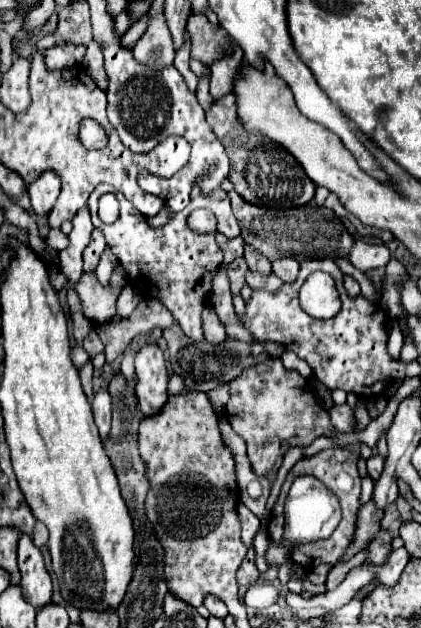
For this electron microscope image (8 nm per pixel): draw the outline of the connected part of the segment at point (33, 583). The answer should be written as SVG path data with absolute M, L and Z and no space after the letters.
M22 535L18 541L18 567L20 567L20 587L24 597L40 609L42 605L50 603L52 597L52 579L46 571L42 551L34 545L30 535Z

